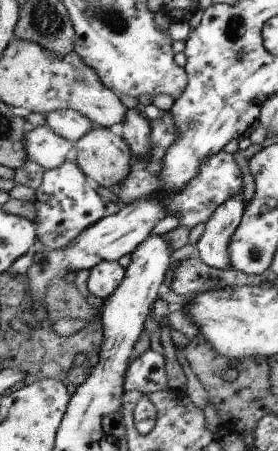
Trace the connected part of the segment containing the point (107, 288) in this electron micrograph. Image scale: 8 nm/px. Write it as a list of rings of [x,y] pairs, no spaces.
[[[105,261],[92,267],[87,280],[90,294],[94,294],[100,300],[108,299],[120,286],[124,276],[124,268],[118,261]]]

